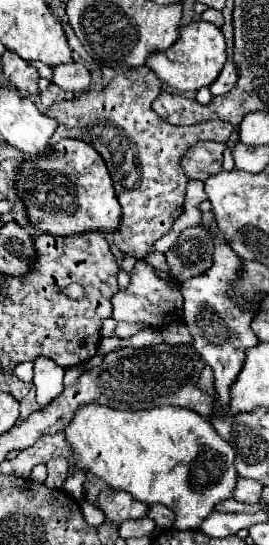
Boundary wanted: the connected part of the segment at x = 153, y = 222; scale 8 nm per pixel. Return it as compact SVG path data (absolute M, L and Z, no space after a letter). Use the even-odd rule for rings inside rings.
M135 67L135 69L129 69L121 75L117 75L101 93L97 93L97 91L81 93L79 97L71 99L71 101L55 103L47 111L49 117L55 117L59 121L59 129L51 137L51 143L61 141L63 137L81 139L85 143L91 143L105 159L107 169L109 169L111 179L113 179L113 187L117 191L119 203L123 207L121 223L113 231L113 243L123 253L129 253L135 259L143 259L147 253L151 253L153 243L157 239L161 239L163 235L167 235L171 231L173 223L183 213L185 187L187 187L189 179L183 173L183 169L179 167L179 159L183 157L185 149L189 149L197 141L223 141L225 143L225 141L229 141L231 133L235 131L235 127L231 123L225 123L225 121L207 121L207 123L199 123L199 125L191 125L191 127L167 125L167 121L161 119L151 109L151 103L155 101L155 97L161 91L163 91L161 81L155 77L155 73L149 67Z

